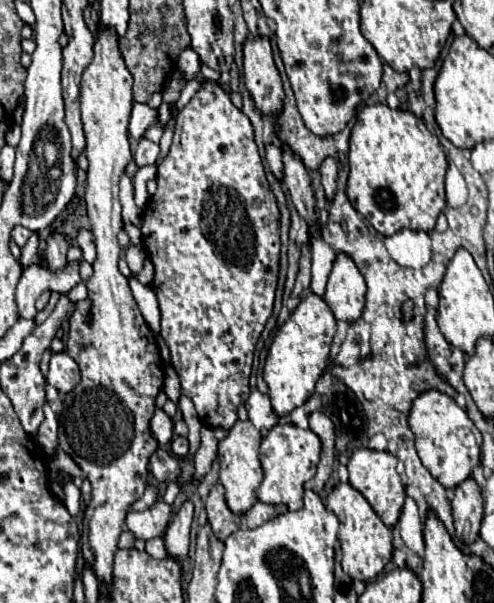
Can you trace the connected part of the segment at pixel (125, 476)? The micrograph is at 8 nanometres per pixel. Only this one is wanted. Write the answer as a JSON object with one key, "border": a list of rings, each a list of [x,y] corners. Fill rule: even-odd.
{"border":[[[103,23],[93,49],[95,57],[81,79],[81,119],[87,137],[85,155],[89,159],[85,201],[97,243],[97,259],[93,263],[95,273],[87,281],[89,295],[85,301],[75,303],[75,311],[69,317],[67,353],[79,365],[81,381],[71,393],[63,395],[59,447],[81,467],[93,485],[93,499],[83,519],[83,557],[93,563],[101,581],[111,583],[113,555],[125,515],[147,487],[149,459],[157,449],[149,423],[155,411],[155,397],[163,389],[165,367],[157,339],[141,315],[127,277],[117,267],[121,253],[117,233],[123,225],[117,193],[119,175],[131,161],[127,121],[133,107],[133,77],[123,61],[119,37]]]}

